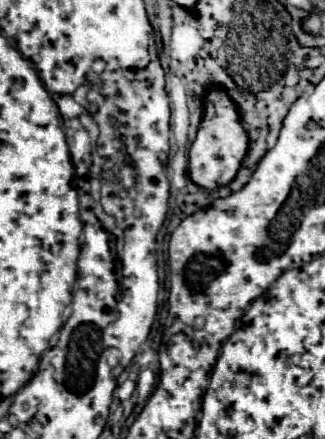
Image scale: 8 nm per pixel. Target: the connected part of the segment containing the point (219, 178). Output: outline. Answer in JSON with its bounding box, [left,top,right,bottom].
[190,88,248,190]

